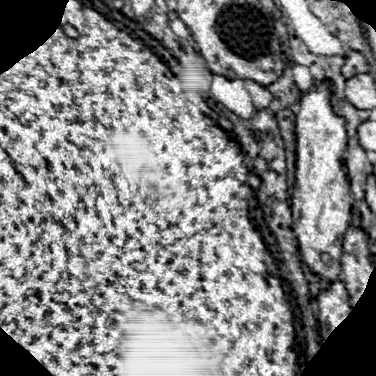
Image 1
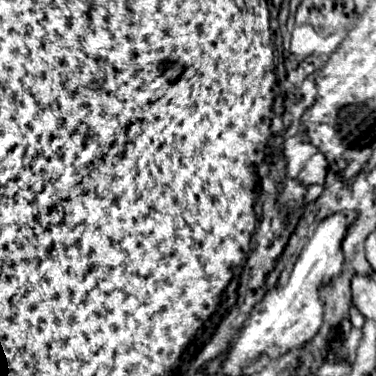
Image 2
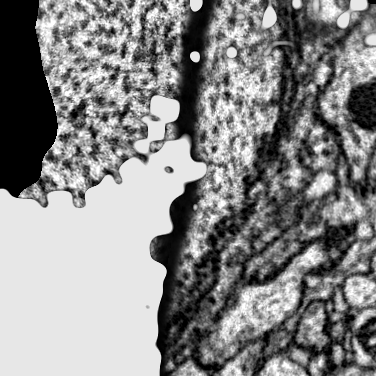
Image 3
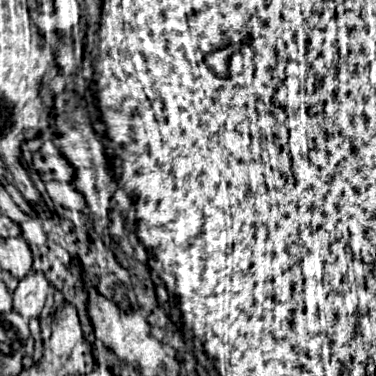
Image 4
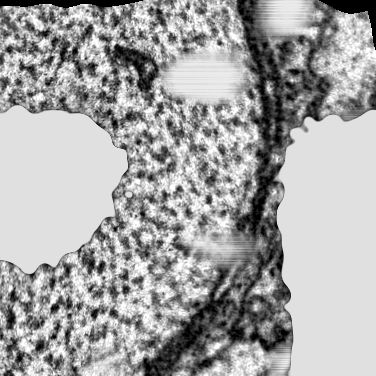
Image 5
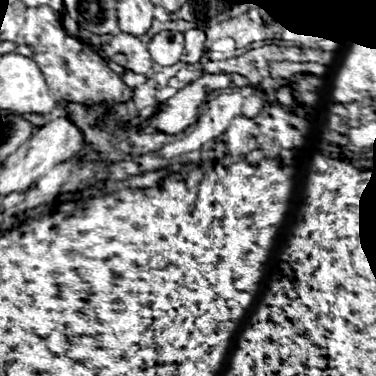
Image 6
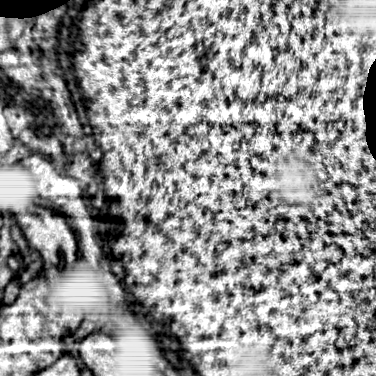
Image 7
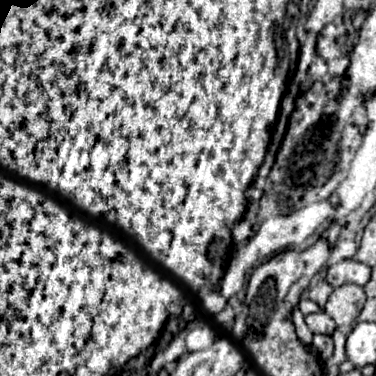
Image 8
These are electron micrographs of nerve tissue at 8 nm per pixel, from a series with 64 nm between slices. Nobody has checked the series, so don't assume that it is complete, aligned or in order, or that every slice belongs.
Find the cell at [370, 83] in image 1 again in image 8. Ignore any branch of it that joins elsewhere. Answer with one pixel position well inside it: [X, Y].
[345, 304]

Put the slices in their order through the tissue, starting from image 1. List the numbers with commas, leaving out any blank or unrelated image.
1, 2, 3, 4, 5, 6, 7, 8

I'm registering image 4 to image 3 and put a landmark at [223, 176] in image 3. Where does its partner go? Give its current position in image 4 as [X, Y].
[160, 189]

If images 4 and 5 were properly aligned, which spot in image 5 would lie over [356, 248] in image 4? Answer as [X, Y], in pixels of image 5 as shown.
[17, 281]

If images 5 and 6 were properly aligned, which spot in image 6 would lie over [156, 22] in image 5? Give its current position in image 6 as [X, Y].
[319, 253]

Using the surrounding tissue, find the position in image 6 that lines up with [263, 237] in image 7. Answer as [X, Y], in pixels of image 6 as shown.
[150, 324]

